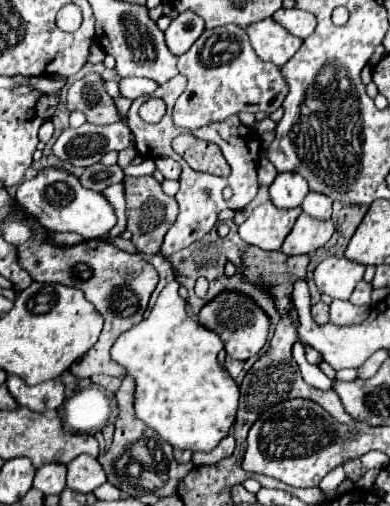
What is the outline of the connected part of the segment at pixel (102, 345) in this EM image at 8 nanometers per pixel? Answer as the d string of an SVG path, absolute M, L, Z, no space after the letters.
M35 232L35 242L21 244L17 246L17 250L21 266L31 274L33 280L59 282L63 286L79 288L105 318L105 326L97 344L71 364L71 374L75 378L91 378L95 374L125 376L125 370L109 358L109 350L121 332L133 328L143 320L149 296L159 280L157 270L141 254L123 252L113 244L107 244L105 240L85 240L85 244L77 246L57 246L51 240L45 240L39 232Z

